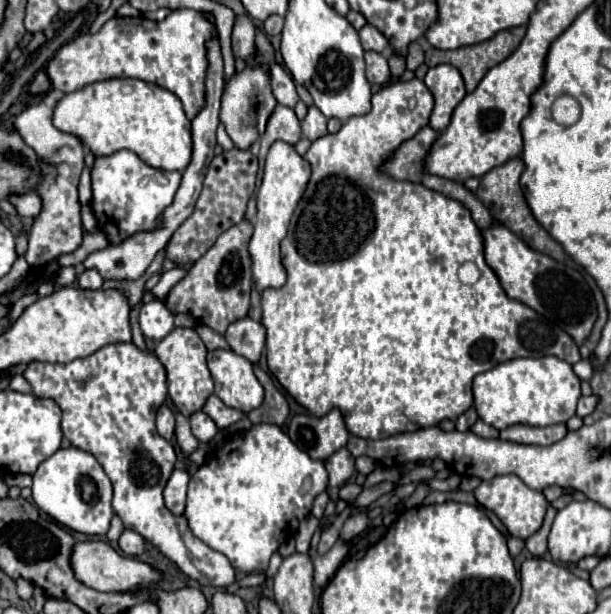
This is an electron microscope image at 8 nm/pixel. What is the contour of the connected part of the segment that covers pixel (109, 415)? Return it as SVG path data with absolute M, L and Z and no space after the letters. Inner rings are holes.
M108 344L94 352L88 358L78 358L68 364L60 362L40 362L34 360L26 366L24 378L30 382L32 392L38 398L52 398L62 408L62 432L70 440L72 446L80 450L88 450L104 468L108 474L112 486L114 486L114 498L112 508L120 516L122 524L126 528L138 530L140 536L144 536L148 542L152 542L156 548L160 548L162 554L166 554L176 566L190 578L198 580L200 584L210 584L216 588L224 588L228 584L234 584L234 568L228 562L228 558L212 548L208 548L202 540L192 536L188 522L184 516L174 516L164 506L164 486L174 470L176 452L168 440L164 440L156 430L156 410L164 404L168 390L166 390L166 370L162 362L156 358L150 350L138 350L136 344Z

